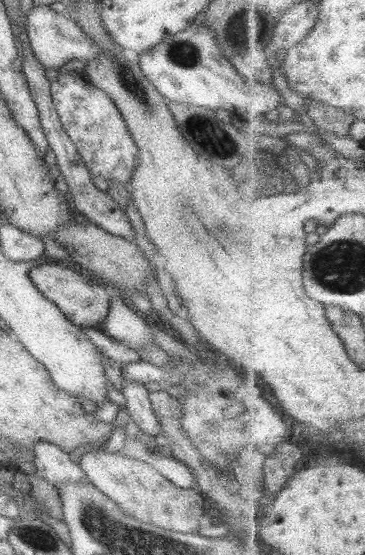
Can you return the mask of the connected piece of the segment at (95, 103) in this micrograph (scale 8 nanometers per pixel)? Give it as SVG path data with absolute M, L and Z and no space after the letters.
M83 71L59 74L51 83L51 97L64 131L77 147L91 175L126 185L126 181L131 180L132 171L136 171L140 150L118 106L104 91L97 90Z

